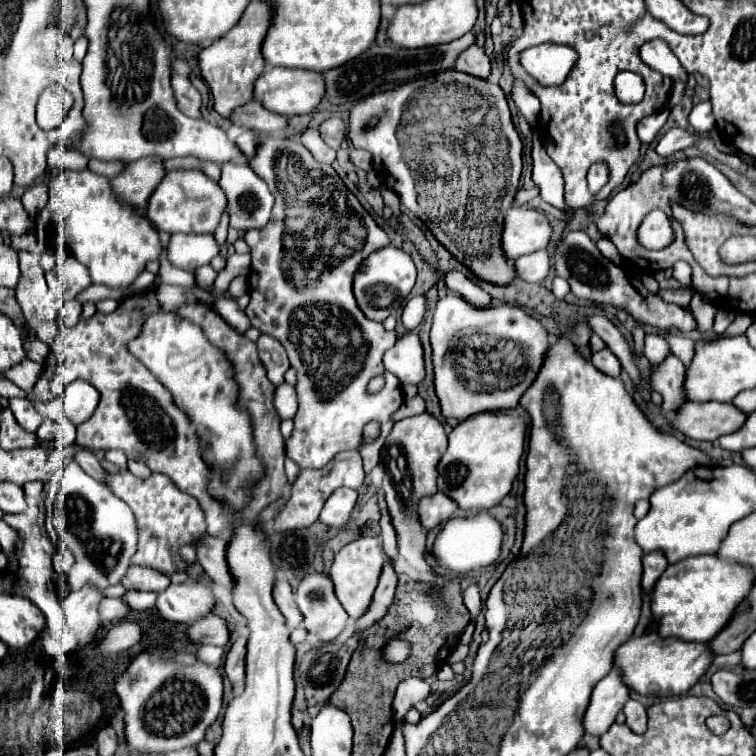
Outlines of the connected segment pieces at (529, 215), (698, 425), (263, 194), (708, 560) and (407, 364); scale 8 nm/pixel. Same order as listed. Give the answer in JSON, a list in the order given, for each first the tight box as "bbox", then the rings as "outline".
[{"bbox":[502,206,552,260],"outline":[[[512,206],[504,218],[502,230],[502,250],[508,260],[542,250],[550,242],[552,228],[544,212]]]},{"bbox":[670,402,746,440],"outline":[[[684,402],[674,418],[670,420],[672,430],[684,434],[686,438],[692,440],[716,440],[718,436],[726,434],[726,432],[734,432],[734,428],[738,428],[738,424],[742,424],[742,420],[746,420],[746,414],[740,412],[738,408],[734,408],[732,404],[724,404],[724,402]]]},{"bbox":[220,164,274,230],"outline":[[[224,164],[220,186],[228,196],[232,228],[260,230],[268,224],[274,196],[248,164]]]},{"bbox":[650,556,754,642],"outline":[[[694,556],[676,564],[668,564],[660,580],[650,592],[650,612],[658,636],[674,636],[690,642],[706,642],[714,638],[730,612],[746,598],[754,582],[752,568],[722,562],[716,556]]]},{"bbox":[384,332,424,386],"outline":[[[406,332],[398,342],[384,354],[384,366],[402,384],[418,386],[424,376],[424,350],[416,332]]]}]

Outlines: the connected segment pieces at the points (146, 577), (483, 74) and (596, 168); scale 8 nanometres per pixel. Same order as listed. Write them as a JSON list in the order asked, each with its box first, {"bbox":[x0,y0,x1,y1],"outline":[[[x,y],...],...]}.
[{"bbox":[120,566,170,594],"outline":[[[130,566],[120,584],[126,590],[140,590],[140,592],[156,592],[156,594],[160,594],[162,590],[168,588],[170,578],[166,578],[160,572],[154,572],[150,568]]]},{"bbox":[454,44,490,78],"outline":[[[472,44],[470,48],[466,48],[454,64],[456,70],[466,72],[466,74],[474,74],[480,78],[488,78],[490,74],[490,58],[484,54],[484,48]]]},{"bbox":[587,162,608,194],"outline":[[[598,162],[592,164],[587,173],[588,188],[592,194],[596,194],[606,182],[608,182],[608,166]]]}]

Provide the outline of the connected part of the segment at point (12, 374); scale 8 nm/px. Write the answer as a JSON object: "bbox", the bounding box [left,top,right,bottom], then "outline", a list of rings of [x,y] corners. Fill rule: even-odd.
{"bbox":[4,360,42,392],"outline":[[[24,360],[22,364],[10,368],[8,374],[4,372],[4,376],[12,380],[16,386],[20,386],[24,392],[30,392],[36,386],[40,374],[42,374],[42,364],[32,362],[32,360]]]}

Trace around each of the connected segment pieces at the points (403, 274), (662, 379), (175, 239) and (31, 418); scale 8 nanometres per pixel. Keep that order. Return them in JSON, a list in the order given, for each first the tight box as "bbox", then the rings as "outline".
[{"bbox":[354,246,416,322],"outline":[[[386,246],[382,250],[372,252],[364,260],[362,272],[358,272],[354,276],[354,296],[356,296],[360,310],[370,320],[384,322],[390,314],[394,314],[404,304],[404,300],[408,298],[408,294],[414,286],[414,280],[416,280],[416,268],[414,268],[412,258],[400,248]]]},{"bbox":[650,354,686,416],"outline":[[[668,354],[662,364],[652,366],[652,376],[650,376],[650,386],[654,392],[662,394],[664,400],[664,414],[672,416],[674,408],[682,404],[686,398],[682,396],[682,376],[686,368],[680,358],[674,354]]]},{"bbox":[164,234,220,272],"outline":[[[172,234],[164,250],[172,266],[188,272],[208,264],[220,252],[212,234]]]},{"bbox":[8,398,42,432],"outline":[[[12,398],[8,402],[10,410],[14,412],[14,418],[16,422],[26,430],[26,432],[36,432],[40,422],[42,422],[42,416],[36,412],[36,408],[32,406],[30,400],[24,400],[24,398]]]}]

